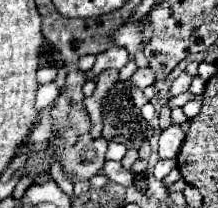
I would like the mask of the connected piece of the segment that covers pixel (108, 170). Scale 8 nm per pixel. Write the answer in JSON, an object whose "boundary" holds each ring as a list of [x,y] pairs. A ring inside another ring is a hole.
{"boundary":[[[105,161],[103,175],[107,179],[111,179],[113,183],[123,185],[123,187],[131,187],[133,185],[133,173],[127,171],[127,169],[123,169],[123,165],[117,163],[117,161]]]}

